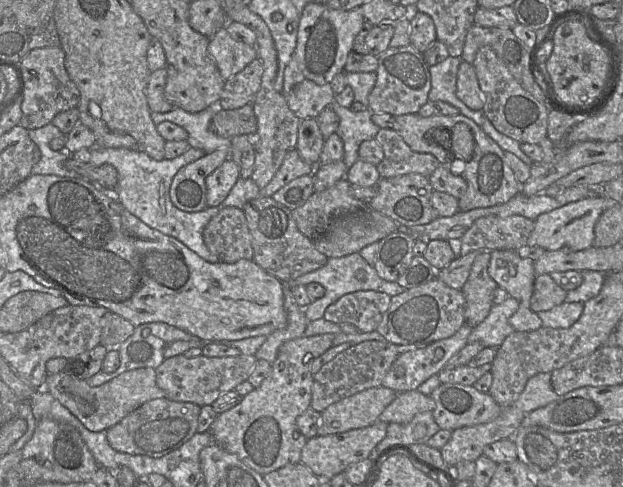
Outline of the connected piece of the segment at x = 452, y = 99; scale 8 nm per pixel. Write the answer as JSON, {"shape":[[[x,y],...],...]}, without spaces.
{"shape":[[[448,56],[444,61],[429,67],[431,89],[429,101],[443,101],[459,109],[460,114],[470,118],[482,127],[484,113],[482,110],[471,110],[456,96],[456,81],[461,57]]]}

